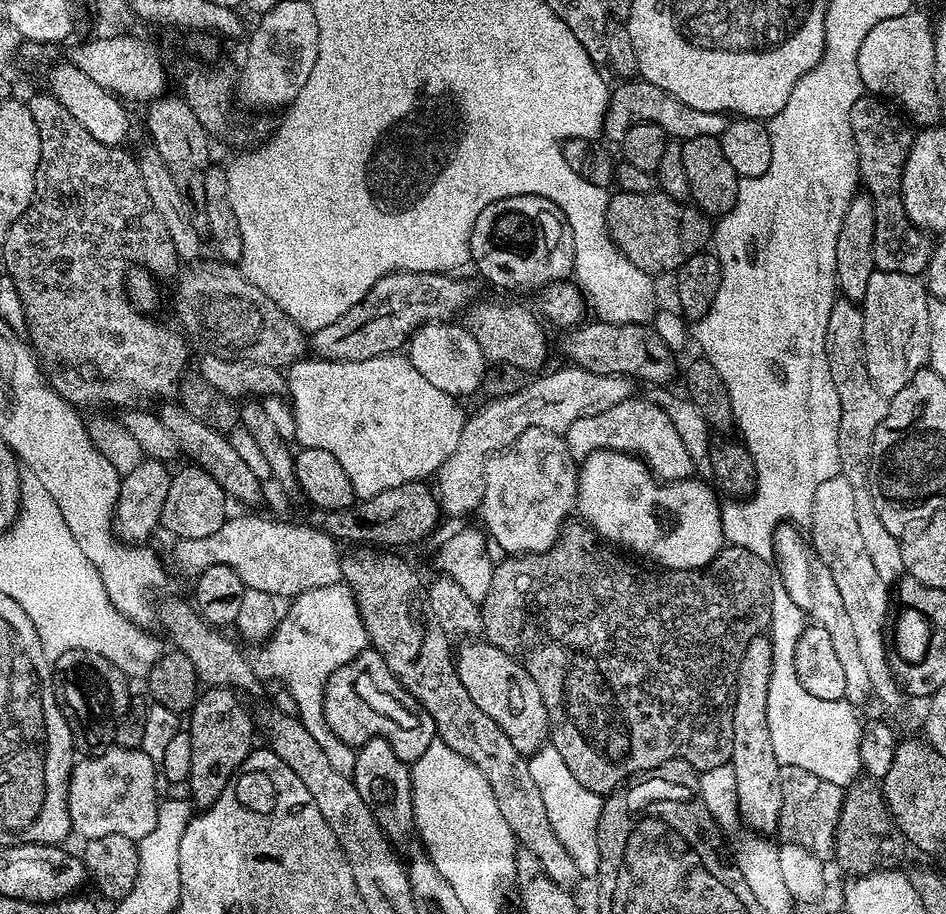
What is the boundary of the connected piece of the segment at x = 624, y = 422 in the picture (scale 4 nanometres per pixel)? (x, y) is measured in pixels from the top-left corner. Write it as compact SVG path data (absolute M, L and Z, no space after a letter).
M633 398L602 410L602 414L590 414L590 418L578 418L563 433L564 441L573 450L595 450L609 448L615 452L629 452L639 456L652 475L661 482L669 480L687 480L693 475L694 465L681 435L675 430L666 410L659 408L654 401L647 398Z

